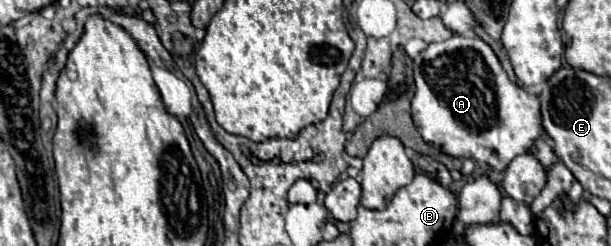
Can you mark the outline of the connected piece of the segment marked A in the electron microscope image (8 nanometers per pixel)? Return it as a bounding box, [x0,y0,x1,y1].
[412,34,542,170]

